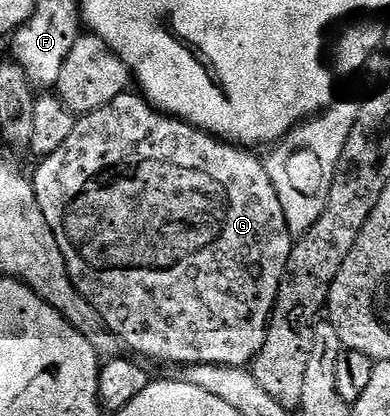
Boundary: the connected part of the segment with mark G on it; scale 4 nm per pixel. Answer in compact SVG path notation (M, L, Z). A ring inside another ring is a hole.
M136 92L120 94L114 100L110 100L110 104L106 104L94 112L83 115L77 121L74 132L70 132L70 136L66 136L66 144L62 144L62 148L58 148L50 156L39 159L38 165L40 167L37 168L36 174L33 173L31 175L32 187L38 196L38 208L42 208L42 216L46 216L46 224L50 224L50 232L54 232L54 240L58 240L58 248L62 248L62 256L66 260L68 275L71 276L73 284L78 288L78 292L99 312L100 319L103 320L109 332L116 337L117 343L124 345L125 342L133 350L133 352L131 351L133 355L141 354L141 356L136 356L139 356L141 359L149 358L149 360L144 359L149 363L165 362L168 366L176 366L175 368L197 366L198 364L251 367L252 362L258 356L258 352L262 352L262 344L266 344L268 322L272 319L272 309L278 300L278 288L284 279L286 264L290 260L290 252L294 245L294 235L292 235L290 228L286 224L286 212L282 212L282 200L278 200L278 192L274 192L274 184L266 172L263 161L259 157L256 159L252 155L255 153L251 149L229 144L219 138L213 138L212 135L197 130L195 126L187 124L172 124L176 126L167 126L164 122L167 122L165 115L161 114L155 106L149 106L147 101Z

